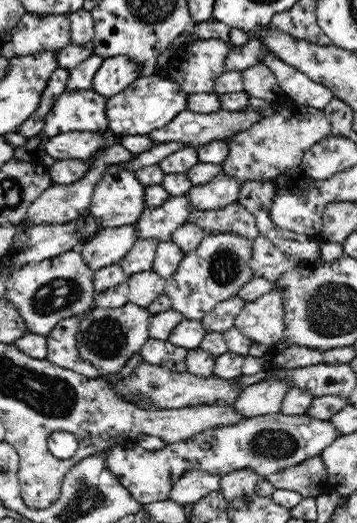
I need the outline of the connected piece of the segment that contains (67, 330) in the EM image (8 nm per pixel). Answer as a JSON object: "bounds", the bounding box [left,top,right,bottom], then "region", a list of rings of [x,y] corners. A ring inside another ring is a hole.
{"bounds":[47,315,102,379],"region":[[[84,315],[64,319],[56,324],[47,335],[47,360],[90,379],[98,378],[102,374],[94,364],[80,357],[76,345],[76,334],[83,317]]]}

